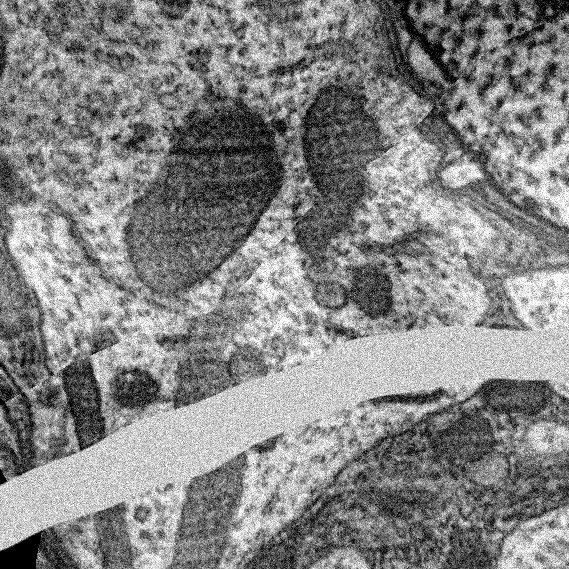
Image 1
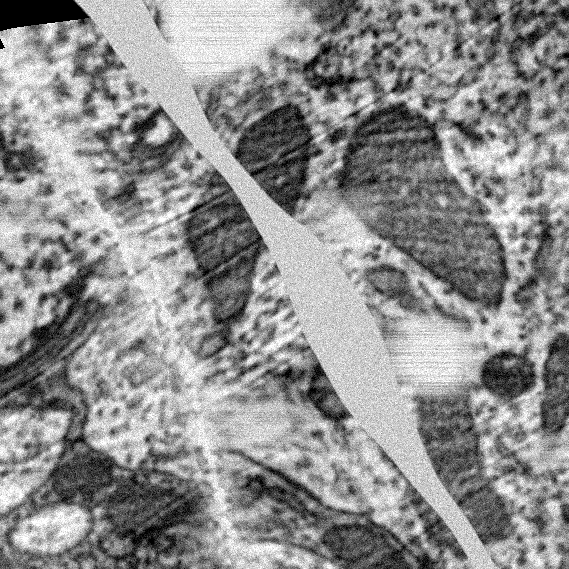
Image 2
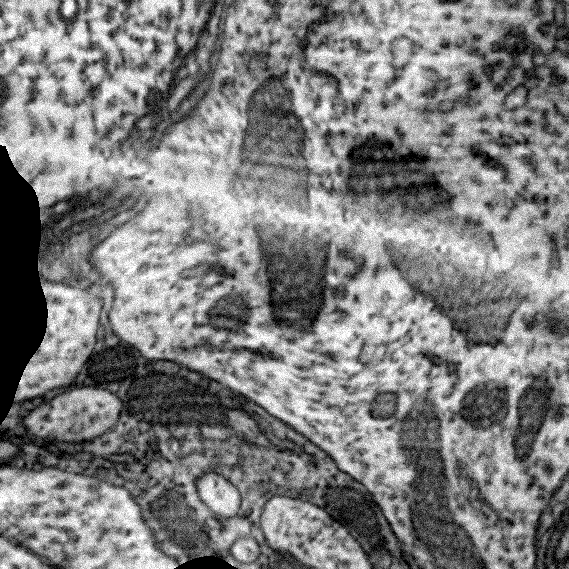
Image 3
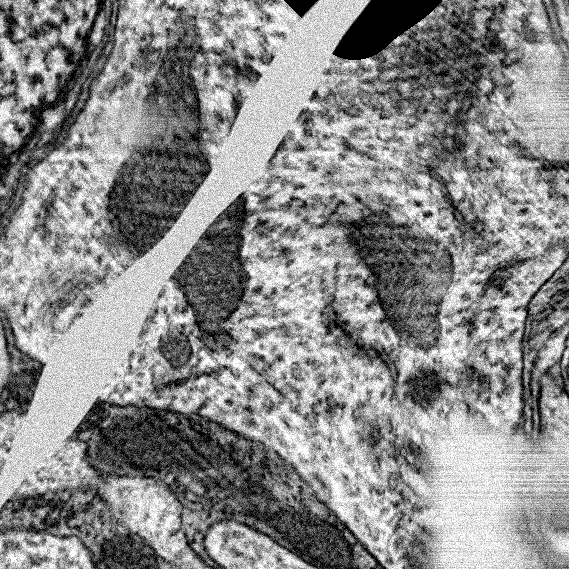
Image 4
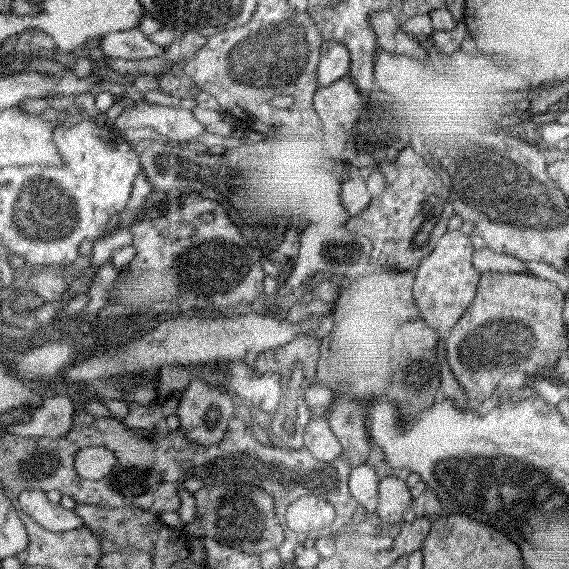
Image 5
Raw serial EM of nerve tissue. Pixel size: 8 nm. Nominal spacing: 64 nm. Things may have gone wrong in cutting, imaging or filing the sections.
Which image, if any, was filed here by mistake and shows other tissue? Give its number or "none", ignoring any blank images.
5

